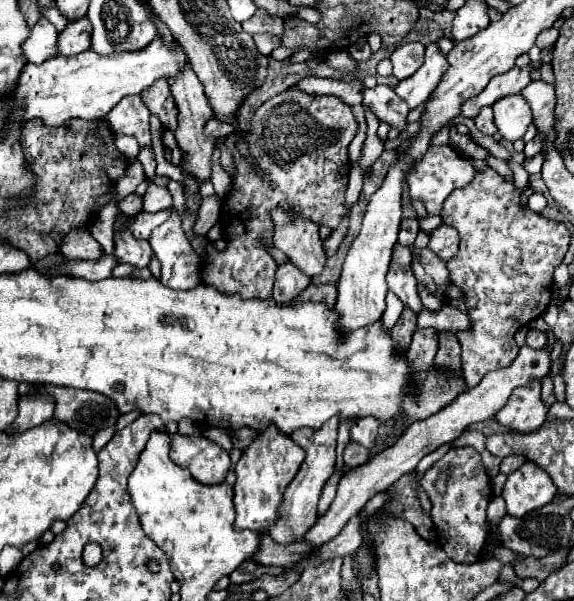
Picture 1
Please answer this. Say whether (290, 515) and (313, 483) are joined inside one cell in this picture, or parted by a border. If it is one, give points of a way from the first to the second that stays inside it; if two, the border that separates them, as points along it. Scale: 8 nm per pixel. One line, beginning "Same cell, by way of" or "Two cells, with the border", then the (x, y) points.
Same cell, by way of (302, 496)

